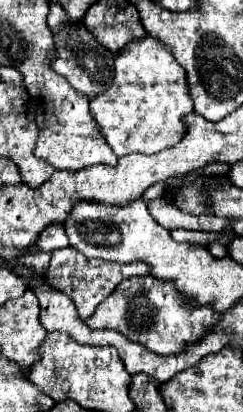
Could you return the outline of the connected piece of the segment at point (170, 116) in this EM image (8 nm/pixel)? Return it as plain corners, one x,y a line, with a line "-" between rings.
145,36
143,40
135,40
123,48
123,52
115,58
113,84
109,86
109,90
101,92
91,100
91,114
99,124
101,132
105,134
105,140
115,156
125,156
131,152
155,154
175,146
185,134
183,116
189,112
193,112
193,100
187,94
185,70
171,56
171,50
153,36

